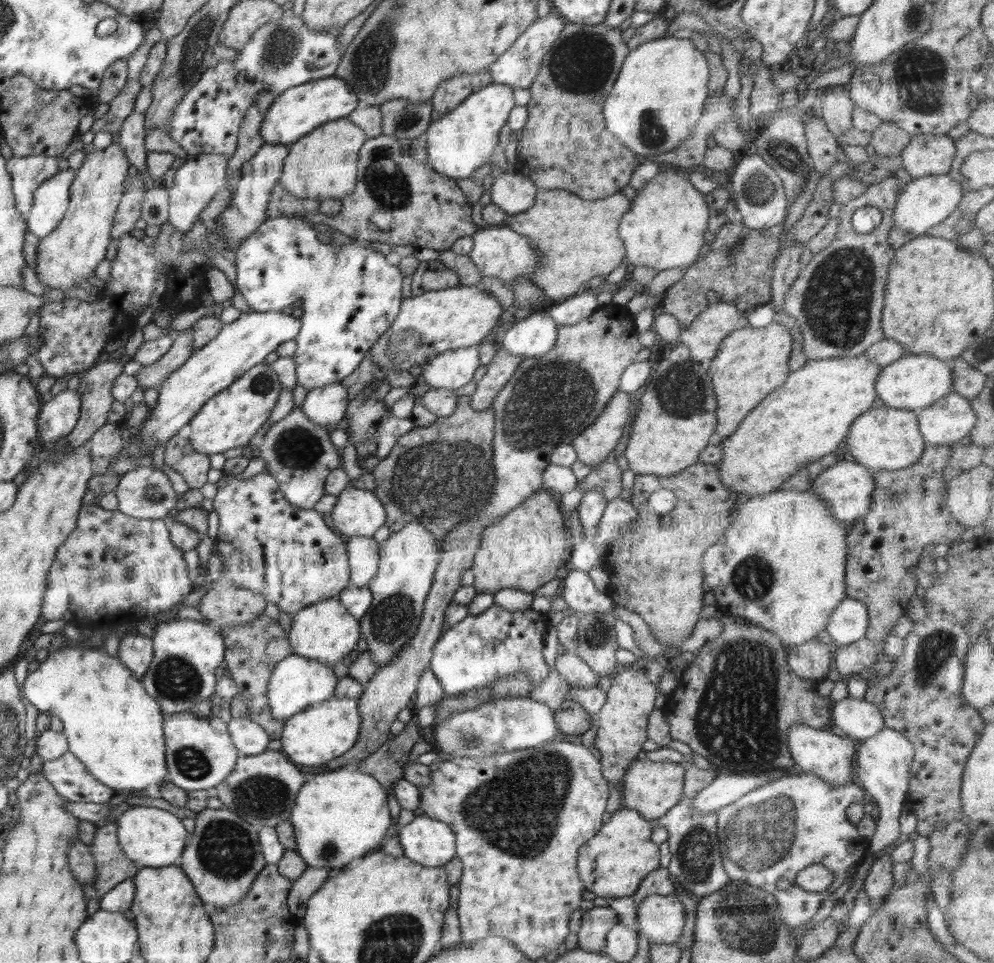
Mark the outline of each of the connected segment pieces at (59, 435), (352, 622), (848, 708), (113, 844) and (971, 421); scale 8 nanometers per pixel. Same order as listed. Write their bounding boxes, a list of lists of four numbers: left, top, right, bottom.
[[40,390,82,441],[288,597,360,667],[831,697,884,742],[88,822,137,899],[913,390,977,445]]

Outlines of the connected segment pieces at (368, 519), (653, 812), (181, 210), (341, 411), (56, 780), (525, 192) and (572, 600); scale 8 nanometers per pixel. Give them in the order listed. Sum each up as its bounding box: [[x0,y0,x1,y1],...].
[[328,486,387,537],[619,757,685,821],[168,154,230,232],[302,383,348,425],[41,750,115,803],[489,171,540,215],[558,570,614,616]]

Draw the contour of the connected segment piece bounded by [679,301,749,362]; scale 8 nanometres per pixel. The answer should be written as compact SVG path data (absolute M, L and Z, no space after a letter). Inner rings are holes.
M712 301L688 328L682 328L679 342L688 346L694 362L711 361L728 334L748 326L747 317L734 305Z

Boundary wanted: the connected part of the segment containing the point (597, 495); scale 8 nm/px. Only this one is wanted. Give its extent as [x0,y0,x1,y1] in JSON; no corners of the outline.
[577,489,607,542]

